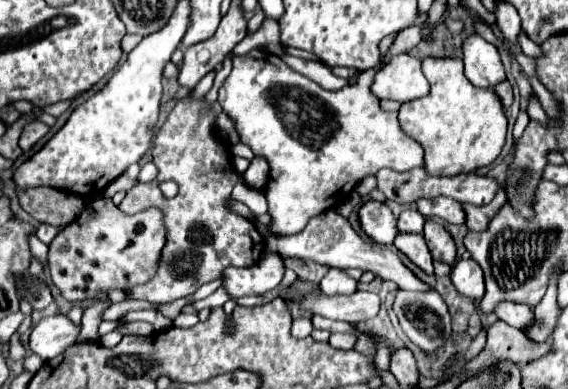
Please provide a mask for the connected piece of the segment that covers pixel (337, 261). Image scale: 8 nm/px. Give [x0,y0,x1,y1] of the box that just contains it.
[267,207,429,291]

